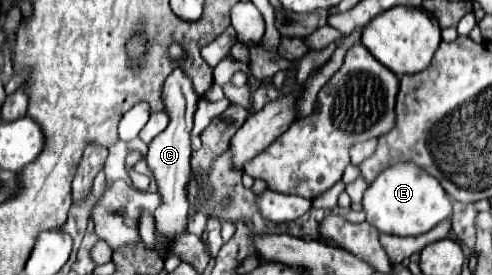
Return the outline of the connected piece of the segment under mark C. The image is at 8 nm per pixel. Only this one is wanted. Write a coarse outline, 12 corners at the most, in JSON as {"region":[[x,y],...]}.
{"region":[[182,69],[164,81],[170,125],[144,161],[160,205],[154,249],[170,255],[190,209],[190,131],[200,95]]}

